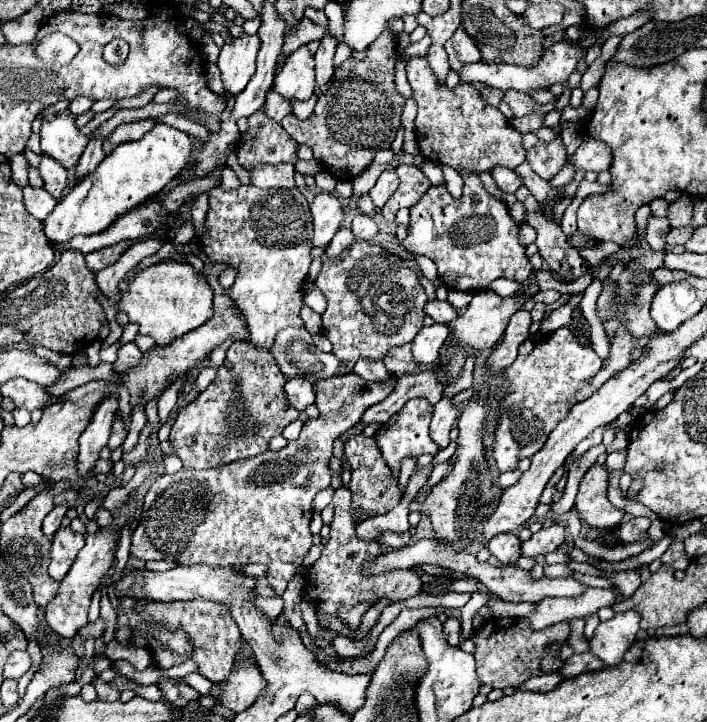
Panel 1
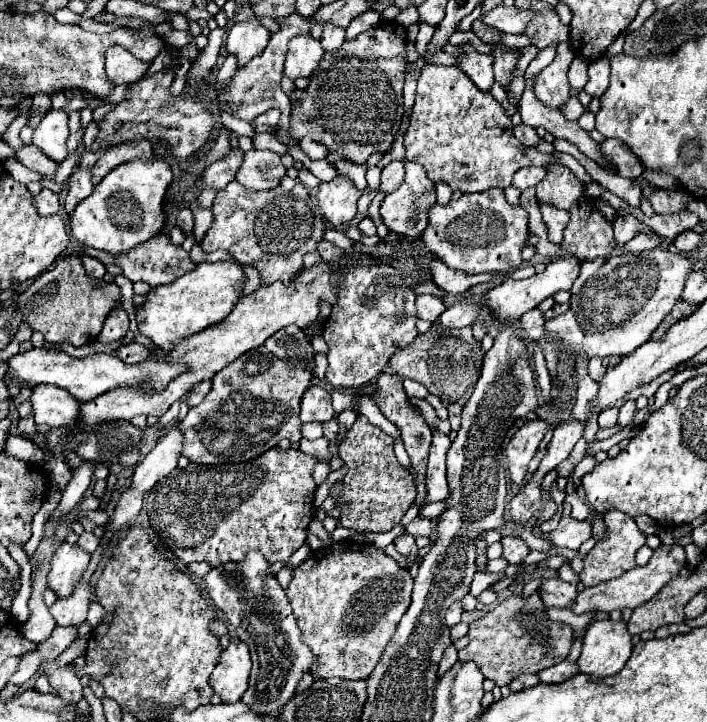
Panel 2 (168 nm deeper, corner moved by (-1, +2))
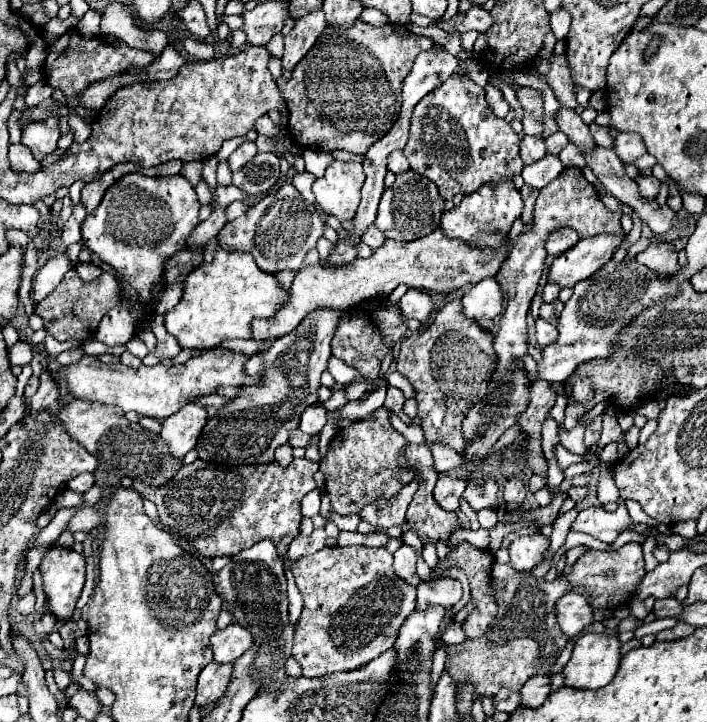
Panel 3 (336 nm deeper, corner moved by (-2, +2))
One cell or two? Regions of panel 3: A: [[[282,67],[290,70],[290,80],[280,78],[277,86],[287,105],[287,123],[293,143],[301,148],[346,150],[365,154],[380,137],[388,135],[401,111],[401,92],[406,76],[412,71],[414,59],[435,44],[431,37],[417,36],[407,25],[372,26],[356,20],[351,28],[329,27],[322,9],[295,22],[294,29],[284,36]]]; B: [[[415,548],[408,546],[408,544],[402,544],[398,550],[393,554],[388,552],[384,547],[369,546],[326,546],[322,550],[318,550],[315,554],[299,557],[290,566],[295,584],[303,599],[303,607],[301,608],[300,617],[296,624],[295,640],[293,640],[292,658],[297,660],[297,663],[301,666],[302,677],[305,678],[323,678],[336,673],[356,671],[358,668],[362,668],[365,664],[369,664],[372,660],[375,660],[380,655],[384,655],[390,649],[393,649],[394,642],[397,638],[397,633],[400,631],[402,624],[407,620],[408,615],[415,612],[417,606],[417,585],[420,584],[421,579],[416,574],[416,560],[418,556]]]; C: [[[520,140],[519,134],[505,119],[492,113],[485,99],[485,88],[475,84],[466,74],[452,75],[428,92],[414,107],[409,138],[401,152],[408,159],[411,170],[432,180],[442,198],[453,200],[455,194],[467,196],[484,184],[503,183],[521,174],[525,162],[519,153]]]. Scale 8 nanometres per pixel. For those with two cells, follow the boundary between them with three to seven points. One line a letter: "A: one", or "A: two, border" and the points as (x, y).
A: two, border (327, 25), (318, 40), (291, 71)
B: two, border (393, 554), (393, 570), (401, 578), (416, 587)
C: one

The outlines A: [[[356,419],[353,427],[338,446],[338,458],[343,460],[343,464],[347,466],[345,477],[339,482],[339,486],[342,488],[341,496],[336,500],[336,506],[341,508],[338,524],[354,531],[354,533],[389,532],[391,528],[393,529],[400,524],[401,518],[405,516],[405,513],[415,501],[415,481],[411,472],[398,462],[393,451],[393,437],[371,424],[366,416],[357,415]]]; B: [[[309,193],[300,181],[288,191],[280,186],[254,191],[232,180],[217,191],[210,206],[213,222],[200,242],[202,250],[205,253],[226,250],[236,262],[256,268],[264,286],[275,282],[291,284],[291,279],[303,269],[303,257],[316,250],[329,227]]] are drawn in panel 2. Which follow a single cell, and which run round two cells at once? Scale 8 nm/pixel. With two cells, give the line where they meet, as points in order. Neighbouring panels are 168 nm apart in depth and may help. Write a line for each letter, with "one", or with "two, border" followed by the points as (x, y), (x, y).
A: one
B: one

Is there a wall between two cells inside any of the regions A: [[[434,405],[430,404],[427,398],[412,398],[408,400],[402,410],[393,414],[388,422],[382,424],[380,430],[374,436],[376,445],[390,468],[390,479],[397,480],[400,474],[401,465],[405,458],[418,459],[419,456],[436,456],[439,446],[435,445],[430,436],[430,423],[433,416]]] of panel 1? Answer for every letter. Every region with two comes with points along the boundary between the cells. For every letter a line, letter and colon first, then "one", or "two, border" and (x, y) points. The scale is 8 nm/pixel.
A: one

